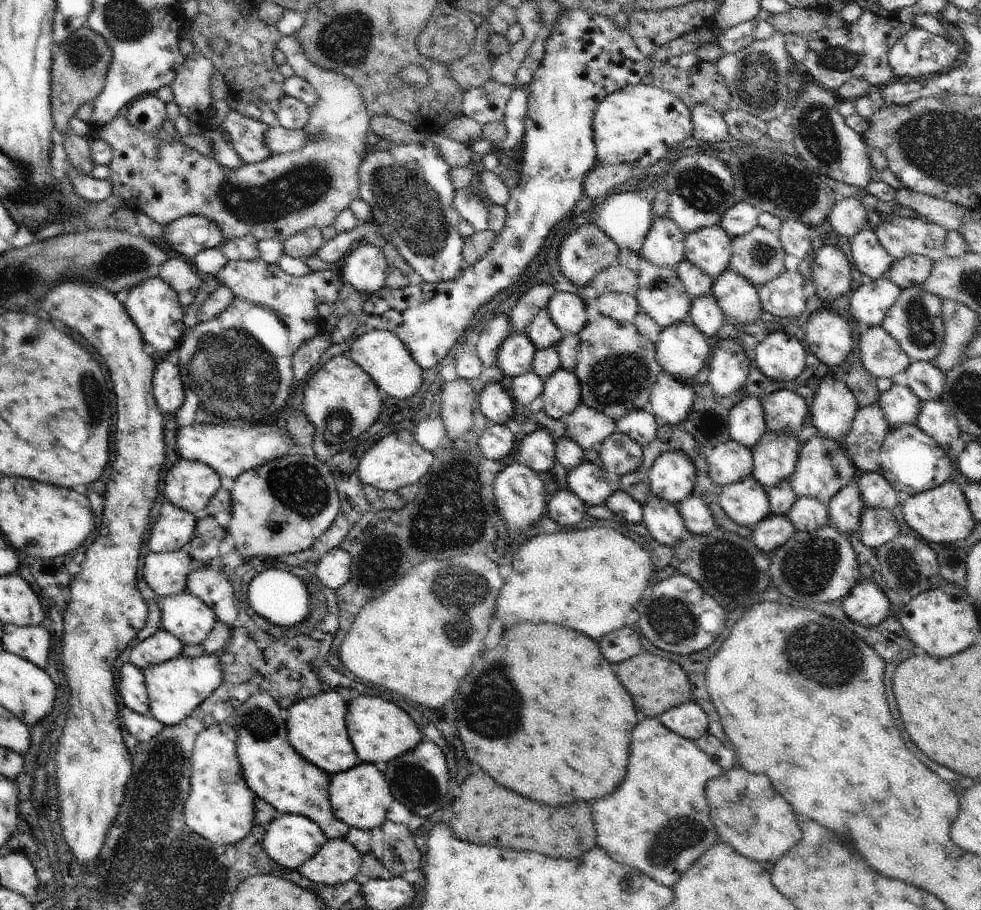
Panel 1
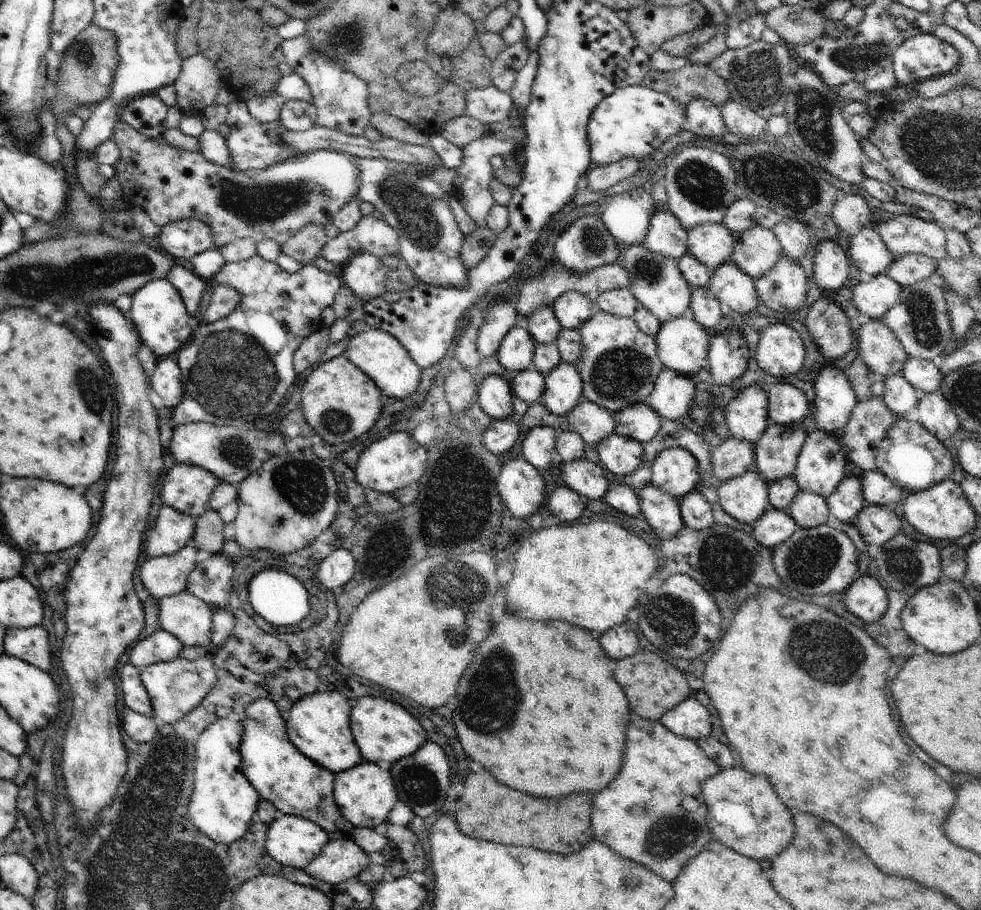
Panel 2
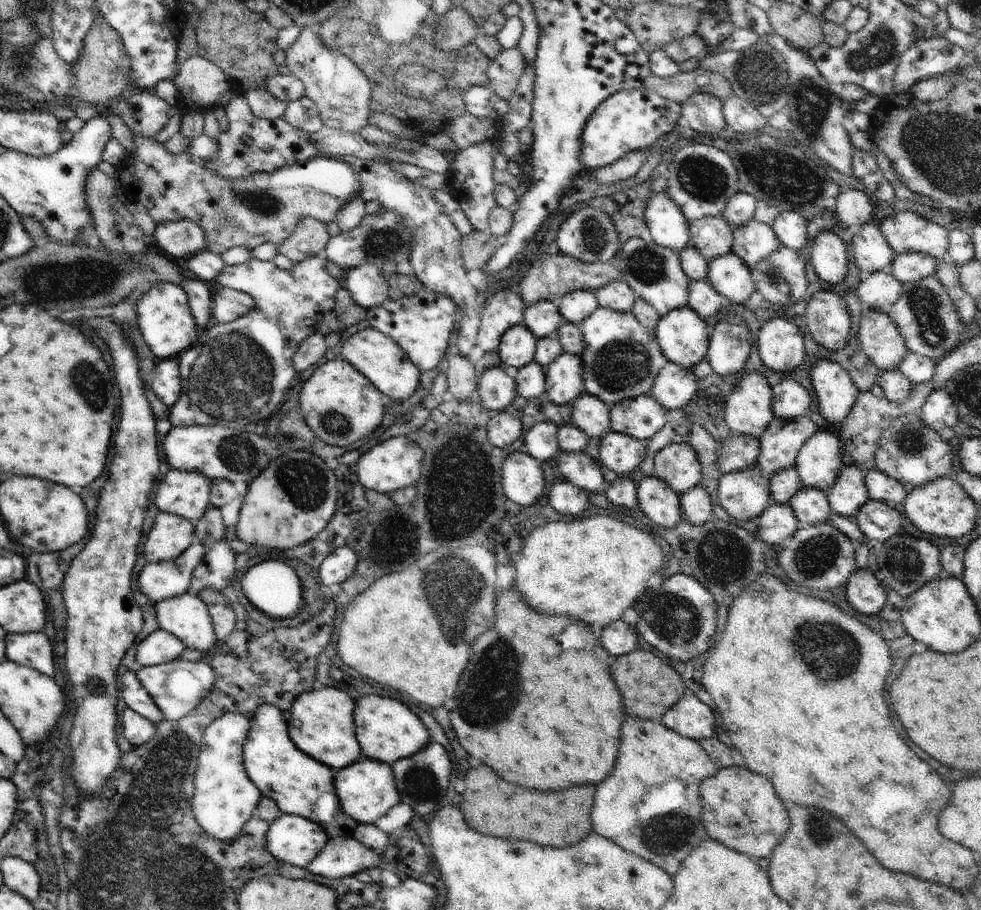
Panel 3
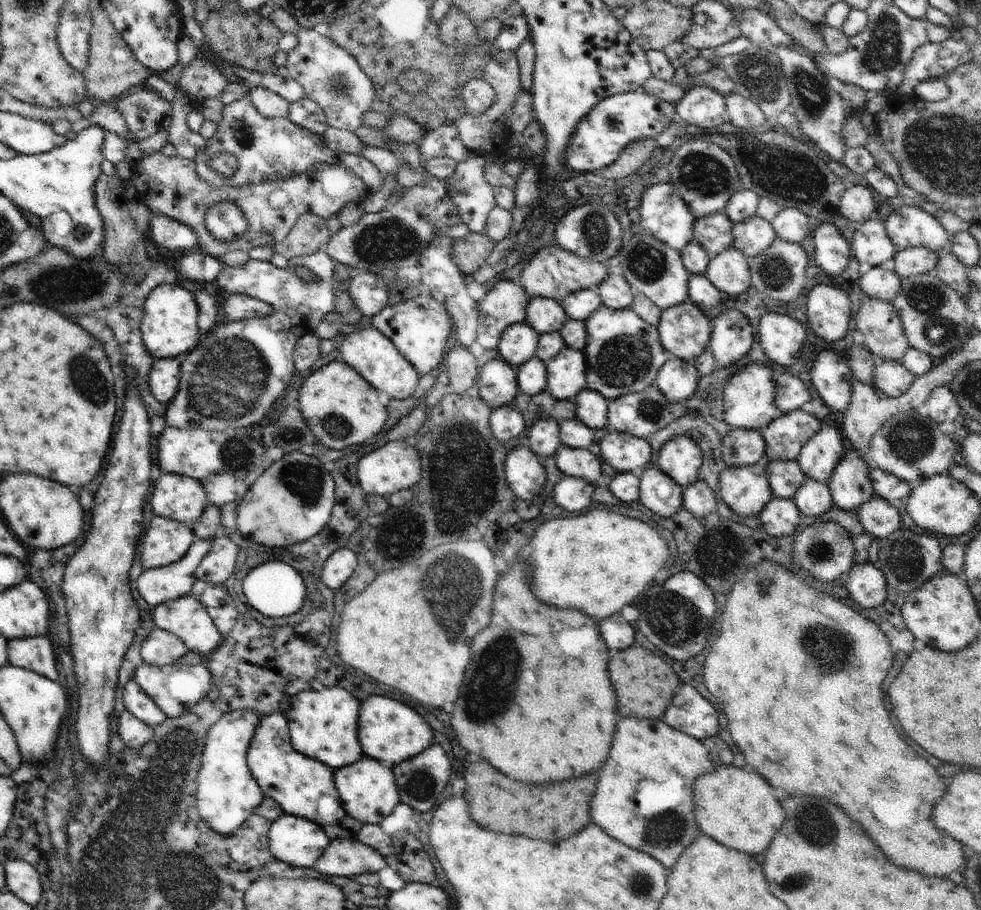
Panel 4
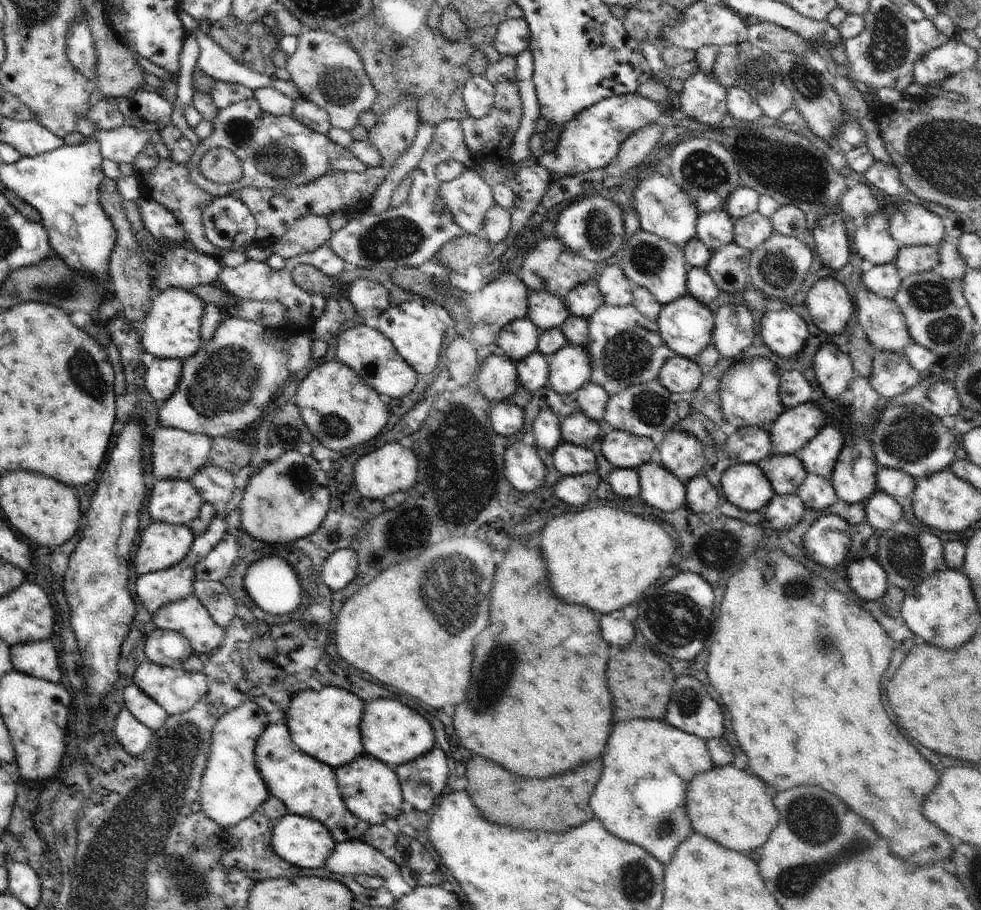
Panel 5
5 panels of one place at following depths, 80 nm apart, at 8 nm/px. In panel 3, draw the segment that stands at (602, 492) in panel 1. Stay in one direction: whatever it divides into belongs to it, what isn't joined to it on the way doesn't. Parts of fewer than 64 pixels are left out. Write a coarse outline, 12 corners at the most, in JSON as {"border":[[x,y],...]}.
{"border":[[559,452],[560,474],[576,488],[598,494],[601,466],[586,452]]}

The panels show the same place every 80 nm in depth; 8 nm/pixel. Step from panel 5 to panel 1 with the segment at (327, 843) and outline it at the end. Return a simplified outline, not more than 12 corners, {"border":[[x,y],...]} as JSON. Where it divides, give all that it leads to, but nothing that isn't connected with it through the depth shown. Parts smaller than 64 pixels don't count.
{"border":[[302,815],[265,827],[266,854],[292,870],[328,839]]}

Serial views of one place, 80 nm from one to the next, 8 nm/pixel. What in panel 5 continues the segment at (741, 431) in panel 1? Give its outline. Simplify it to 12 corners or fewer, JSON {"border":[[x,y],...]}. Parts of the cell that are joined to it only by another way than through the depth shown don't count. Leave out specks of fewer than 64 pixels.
{"border":[[768,357],[723,376],[723,417],[768,431],[785,411],[782,369]]}

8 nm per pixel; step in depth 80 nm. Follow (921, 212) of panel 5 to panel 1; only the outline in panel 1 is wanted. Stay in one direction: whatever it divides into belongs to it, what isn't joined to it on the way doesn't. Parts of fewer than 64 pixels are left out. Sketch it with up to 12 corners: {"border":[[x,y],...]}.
{"border":[[893,215],[876,230],[894,260],[945,255],[947,231]]}

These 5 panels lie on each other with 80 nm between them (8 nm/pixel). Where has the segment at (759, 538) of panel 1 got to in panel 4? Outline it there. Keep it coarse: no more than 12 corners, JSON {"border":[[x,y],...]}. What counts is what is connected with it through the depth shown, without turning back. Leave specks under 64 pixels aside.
{"border":[[773,498],[759,515],[772,538],[801,525],[794,500]]}

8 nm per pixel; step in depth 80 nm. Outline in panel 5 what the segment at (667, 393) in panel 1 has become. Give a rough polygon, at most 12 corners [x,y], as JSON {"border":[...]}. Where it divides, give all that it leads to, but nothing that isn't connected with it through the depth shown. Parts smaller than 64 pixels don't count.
{"border":[[677,354],[664,362],[658,380],[677,399],[700,386],[700,367]]}

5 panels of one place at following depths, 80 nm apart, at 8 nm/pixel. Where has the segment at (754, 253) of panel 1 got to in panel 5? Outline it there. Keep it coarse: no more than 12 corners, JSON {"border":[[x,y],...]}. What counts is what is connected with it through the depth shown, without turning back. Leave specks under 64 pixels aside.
{"border":[[758,209],[734,220],[734,242],[756,250],[774,234]]}

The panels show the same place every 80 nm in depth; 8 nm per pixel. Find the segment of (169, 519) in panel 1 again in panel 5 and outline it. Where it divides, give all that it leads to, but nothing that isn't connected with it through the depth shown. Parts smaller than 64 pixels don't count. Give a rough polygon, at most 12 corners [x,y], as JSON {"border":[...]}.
{"border":[[152,522],[138,535],[138,577],[178,564],[195,536]]}

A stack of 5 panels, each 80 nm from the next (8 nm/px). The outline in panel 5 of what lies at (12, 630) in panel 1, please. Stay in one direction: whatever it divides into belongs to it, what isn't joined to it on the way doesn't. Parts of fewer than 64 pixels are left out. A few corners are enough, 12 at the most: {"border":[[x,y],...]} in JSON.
{"border":[[50,640],[17,644],[9,653],[17,671],[60,682]]}

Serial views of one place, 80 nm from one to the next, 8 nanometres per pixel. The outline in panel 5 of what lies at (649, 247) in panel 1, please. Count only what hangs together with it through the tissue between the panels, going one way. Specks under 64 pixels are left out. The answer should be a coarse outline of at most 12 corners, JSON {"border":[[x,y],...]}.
{"border":[[655,172],[634,187],[642,229],[679,247],[695,236],[699,210]]}

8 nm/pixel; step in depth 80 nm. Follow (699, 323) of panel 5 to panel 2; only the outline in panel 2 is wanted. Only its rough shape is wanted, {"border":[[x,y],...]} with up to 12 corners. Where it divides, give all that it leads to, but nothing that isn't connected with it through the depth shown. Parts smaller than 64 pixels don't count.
{"border":[[689,313],[661,323],[666,369],[692,377],[712,332]]}

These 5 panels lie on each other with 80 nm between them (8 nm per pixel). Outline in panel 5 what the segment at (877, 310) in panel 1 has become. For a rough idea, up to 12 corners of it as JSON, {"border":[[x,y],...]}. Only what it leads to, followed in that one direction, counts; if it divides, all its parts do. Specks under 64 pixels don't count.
{"border":[[894,262],[874,265],[862,282],[893,299],[903,279]]}

